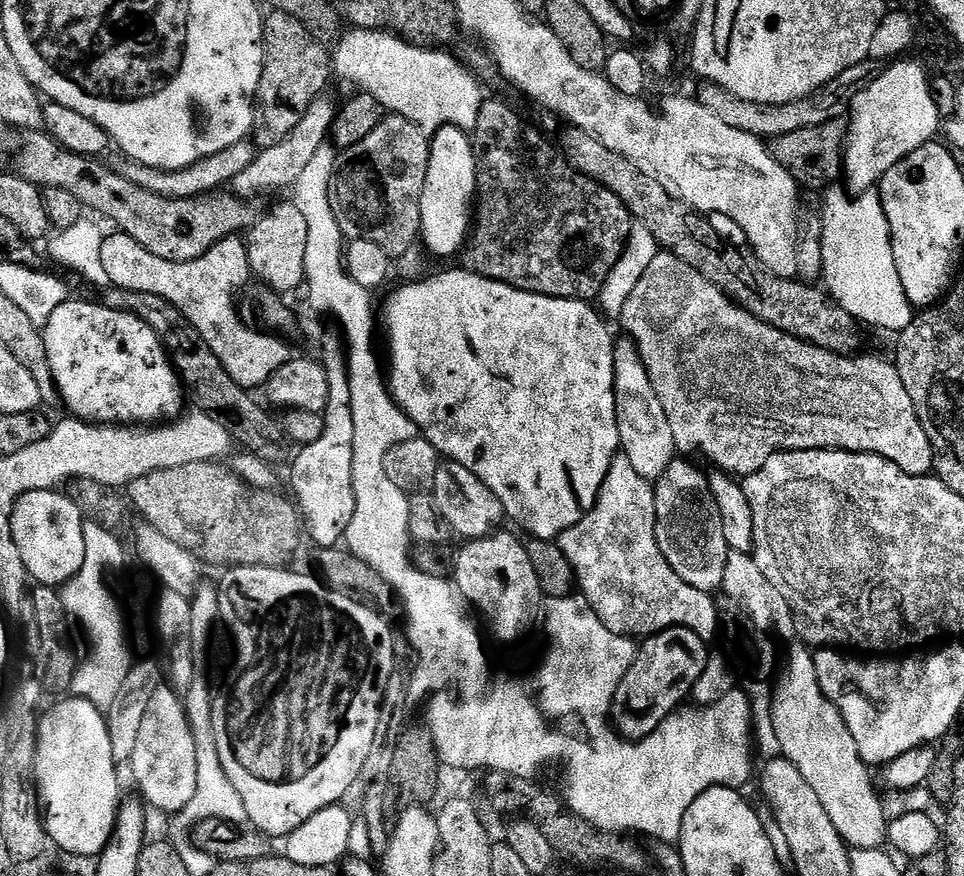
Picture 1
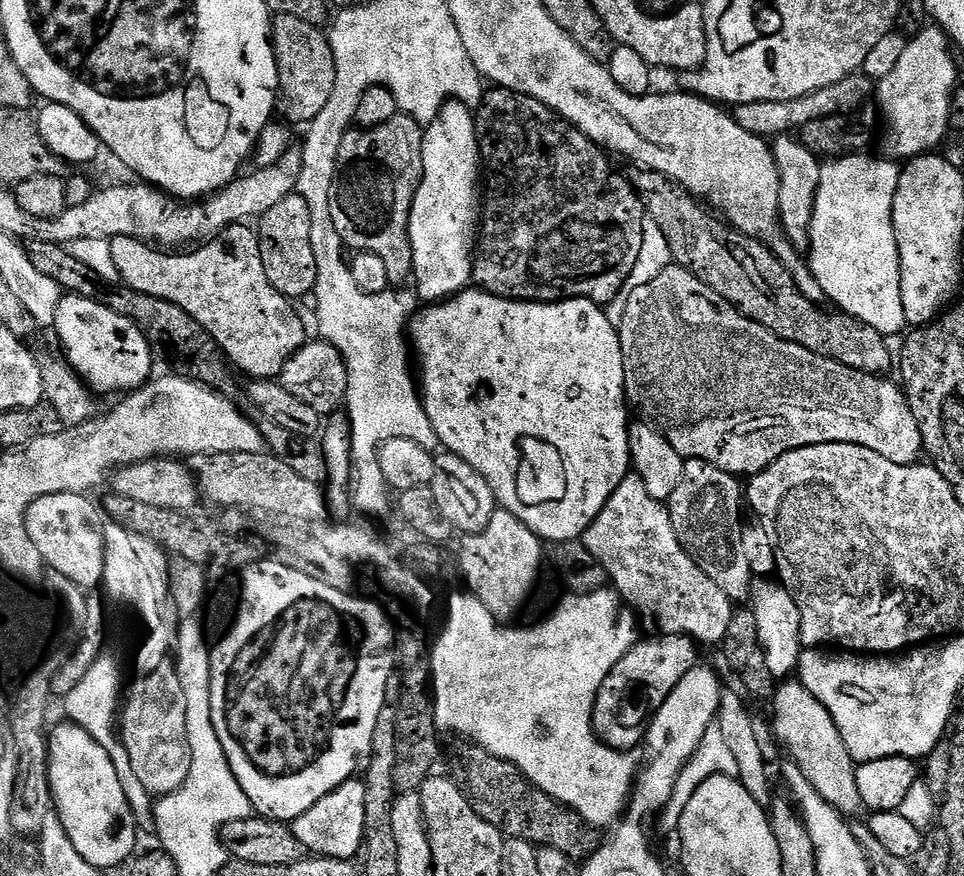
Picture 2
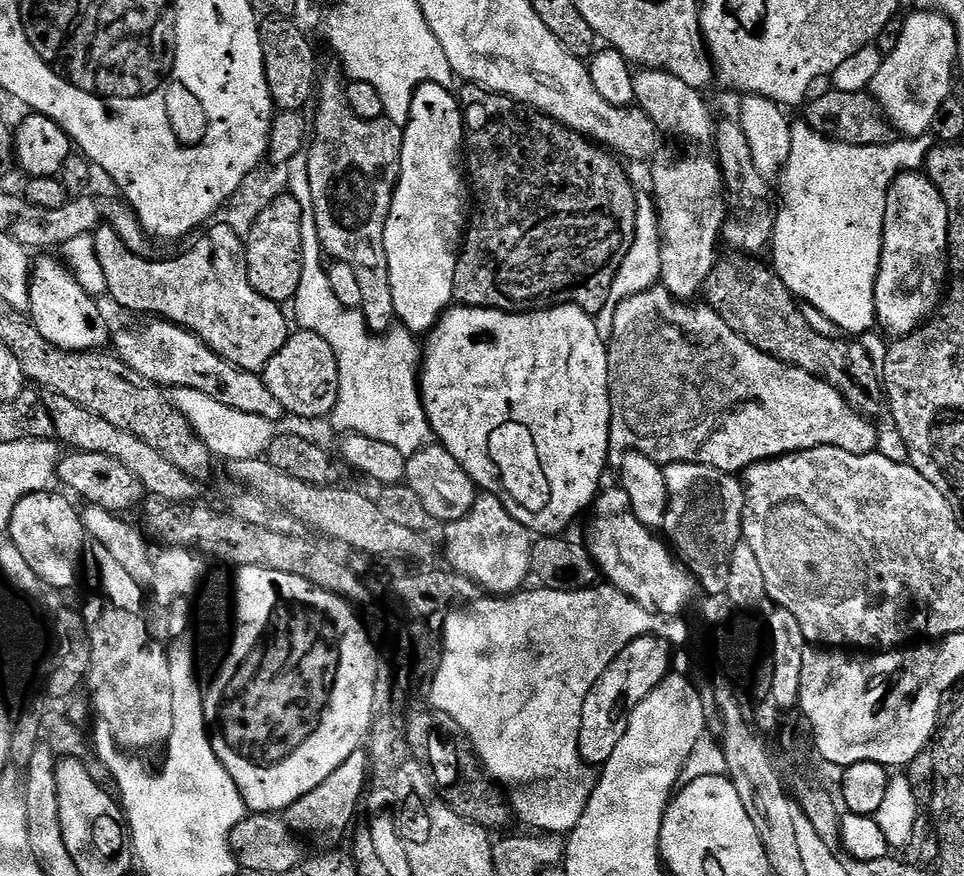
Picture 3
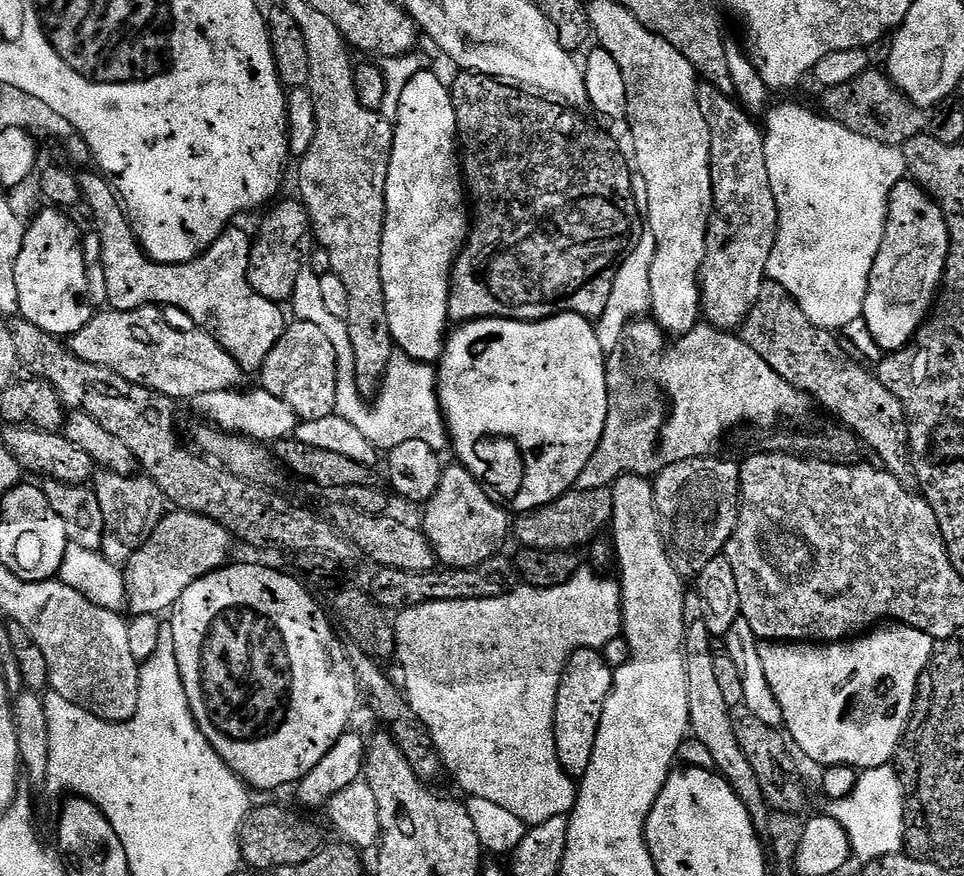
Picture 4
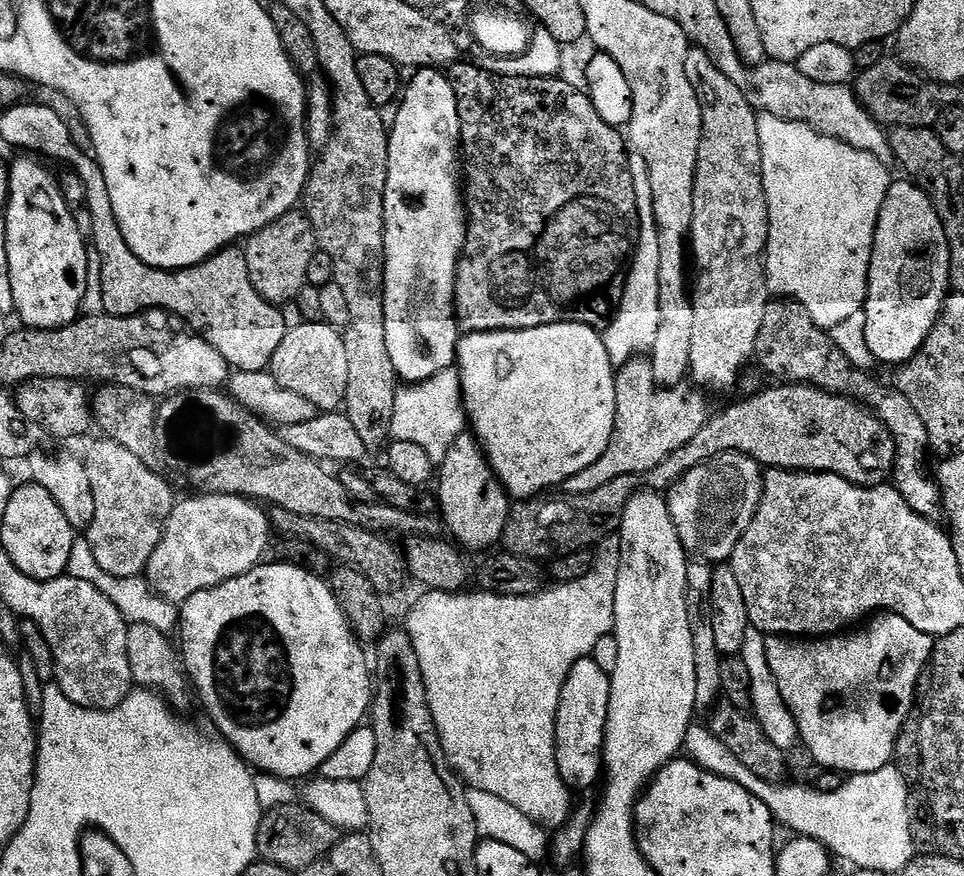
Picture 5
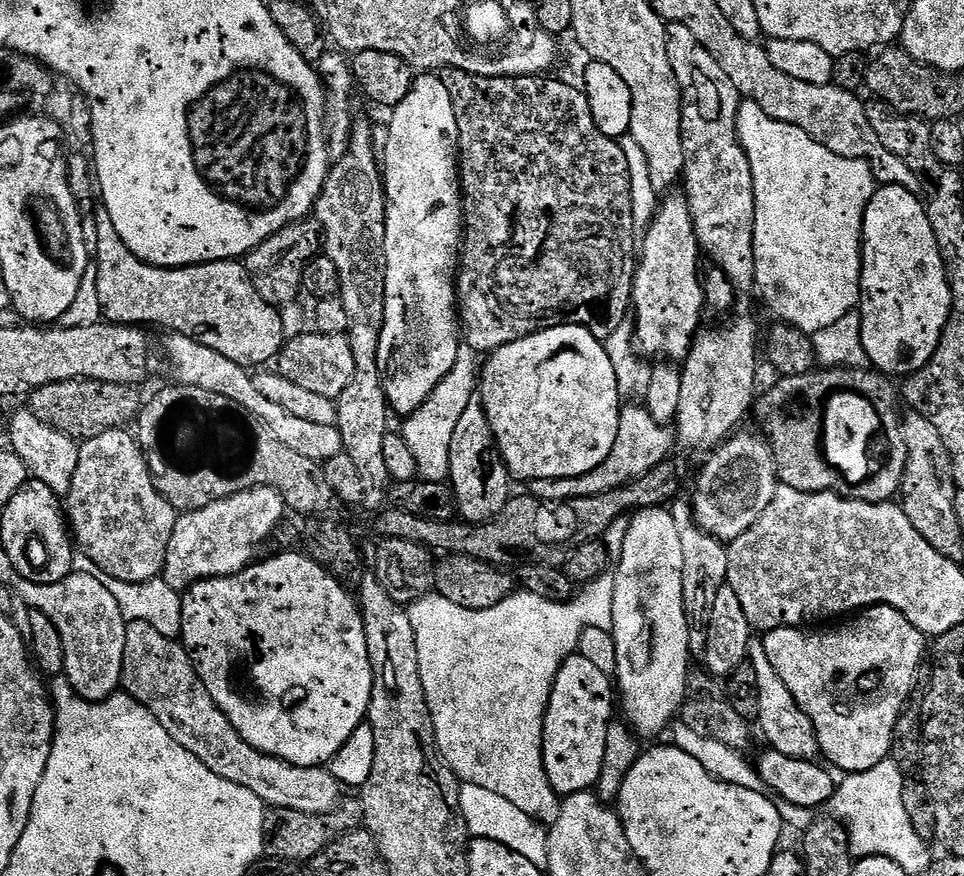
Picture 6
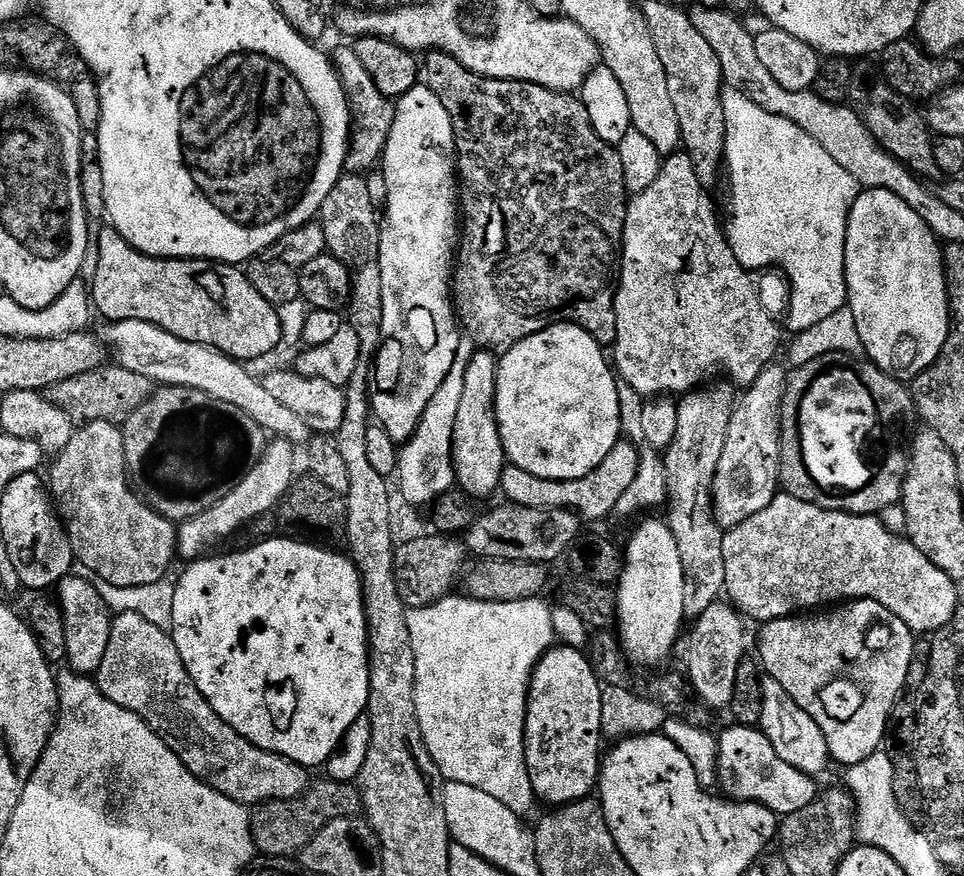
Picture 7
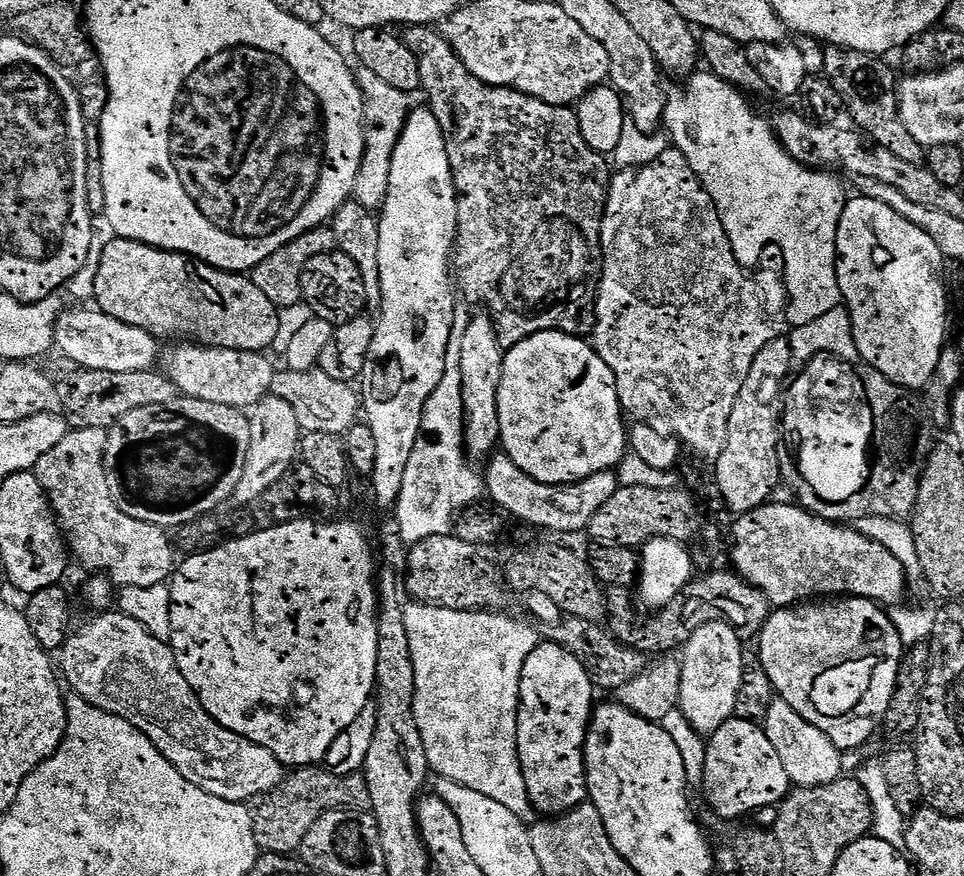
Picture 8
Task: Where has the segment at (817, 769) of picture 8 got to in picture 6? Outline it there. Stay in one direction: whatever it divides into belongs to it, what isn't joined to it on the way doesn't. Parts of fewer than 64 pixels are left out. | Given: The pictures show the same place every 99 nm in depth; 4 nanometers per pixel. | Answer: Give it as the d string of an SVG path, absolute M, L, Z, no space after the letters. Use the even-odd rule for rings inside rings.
M754 638L748 644L748 660L754 666L754 675L758 678L758 725L760 724L765 738L768 739L767 747L790 759L815 761L820 752L820 743L814 726L808 715L798 706L798 702L794 702L794 694L786 690L786 682L782 682L774 666L770 666L763 639Z

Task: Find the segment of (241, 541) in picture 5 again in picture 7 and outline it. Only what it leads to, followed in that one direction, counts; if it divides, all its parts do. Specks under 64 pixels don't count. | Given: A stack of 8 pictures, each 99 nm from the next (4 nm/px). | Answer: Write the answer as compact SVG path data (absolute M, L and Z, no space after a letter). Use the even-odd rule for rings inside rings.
M273 439L265 447L262 458L248 471L246 478L242 478L238 486L234 486L234 490L230 490L230 494L222 498L222 502L194 518L183 521L176 530L176 550L179 559L191 562L209 555L213 550L219 549L216 547L223 540L230 539L243 524L250 523L255 516L266 515L280 499L281 503L289 495L294 477L297 475L296 452L297 449L288 440Z

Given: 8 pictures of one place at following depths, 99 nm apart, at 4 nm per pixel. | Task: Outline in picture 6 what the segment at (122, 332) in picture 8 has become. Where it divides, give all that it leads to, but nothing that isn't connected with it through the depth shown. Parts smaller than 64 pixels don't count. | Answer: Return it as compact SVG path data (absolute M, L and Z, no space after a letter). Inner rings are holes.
M172 334L167 338L168 360L172 363L172 372L179 383L198 386L202 390L210 390L210 394L222 394L222 398L238 402L238 406L242 406L242 410L258 418L258 422L262 422L262 426L266 426L266 430L270 430L270 434L274 434L278 442L290 446L290 450L295 450L305 458L323 462L343 453L342 434L335 424L322 426L315 422L306 422L306 418L294 418L290 410L267 400L262 390L256 388L253 373L238 366L238 362L230 362L230 358L218 354L218 350L210 350L210 346L202 346L185 336Z

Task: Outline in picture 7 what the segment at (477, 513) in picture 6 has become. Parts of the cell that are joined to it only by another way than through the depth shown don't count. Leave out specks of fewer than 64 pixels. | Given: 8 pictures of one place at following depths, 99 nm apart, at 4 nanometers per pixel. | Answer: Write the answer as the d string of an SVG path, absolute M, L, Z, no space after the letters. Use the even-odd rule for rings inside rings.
M487 350L473 351L470 366L466 368L466 379L462 399L458 405L458 419L454 422L452 443L452 465L456 471L459 491L465 492L477 502L501 491L500 483L506 467L502 438L496 421L496 391L498 390L497 353Z

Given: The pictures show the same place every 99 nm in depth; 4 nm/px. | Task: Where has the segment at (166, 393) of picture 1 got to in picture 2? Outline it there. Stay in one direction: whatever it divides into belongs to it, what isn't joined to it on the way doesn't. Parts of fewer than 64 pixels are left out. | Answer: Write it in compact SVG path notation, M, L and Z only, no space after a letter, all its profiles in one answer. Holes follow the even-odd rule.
M65 295L54 309L55 324L56 336L64 347L63 359L93 393L127 394L149 379L154 352L147 335L133 320L114 314L114 310L106 310L99 299Z

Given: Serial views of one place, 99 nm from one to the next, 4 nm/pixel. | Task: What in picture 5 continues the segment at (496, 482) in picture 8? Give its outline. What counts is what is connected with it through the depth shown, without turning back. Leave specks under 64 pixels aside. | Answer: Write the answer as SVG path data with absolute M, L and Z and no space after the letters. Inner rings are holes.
M624 382L616 385L616 428L612 431L612 440L607 450L582 474L570 478L562 486L565 493L581 496L614 478L623 476L643 477L654 470L676 450L682 450L692 438L708 423L709 413L704 413L704 400L701 393L687 392L687 387L677 386L661 390L655 383L649 382L645 388L635 388Z

